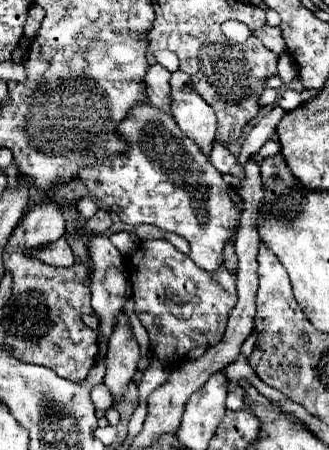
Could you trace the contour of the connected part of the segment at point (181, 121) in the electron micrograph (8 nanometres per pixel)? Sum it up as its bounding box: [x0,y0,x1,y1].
[170,71,216,155]

